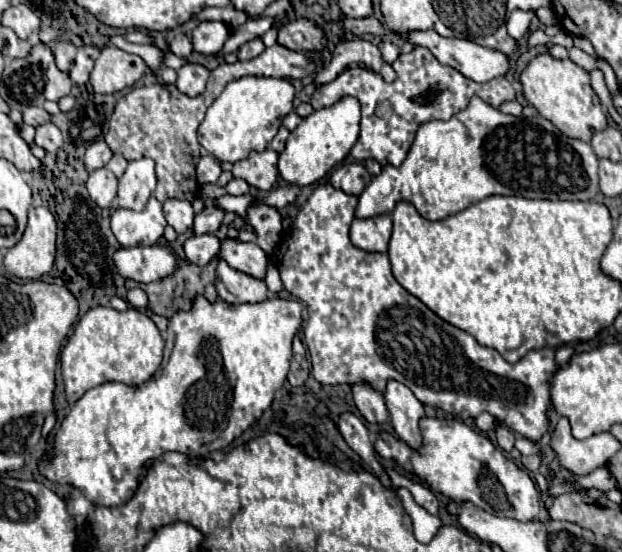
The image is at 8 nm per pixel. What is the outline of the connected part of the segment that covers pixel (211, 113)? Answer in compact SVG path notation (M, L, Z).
M241 77L231 81L223 93L207 109L199 125L199 143L219 161L241 161L249 151L265 151L269 141L277 135L281 119L293 111L295 87L287 79L273 77Z

